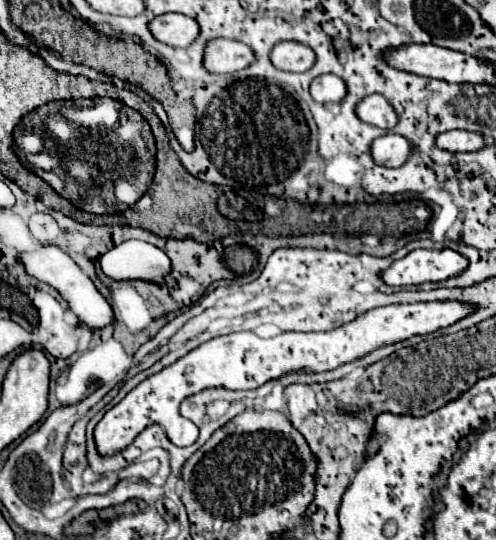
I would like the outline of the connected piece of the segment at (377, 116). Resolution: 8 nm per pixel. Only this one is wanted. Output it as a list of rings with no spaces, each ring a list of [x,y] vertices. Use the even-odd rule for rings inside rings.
[[[368,95],[366,99],[362,99],[362,103],[358,103],[356,107],[356,115],[362,121],[382,129],[392,129],[398,123],[398,115],[394,107],[382,95]]]

